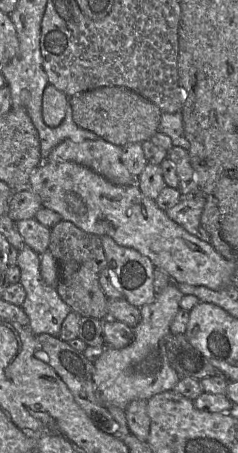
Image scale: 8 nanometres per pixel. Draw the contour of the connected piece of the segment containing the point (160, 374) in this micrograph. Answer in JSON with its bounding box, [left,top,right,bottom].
[94,284,184,409]

